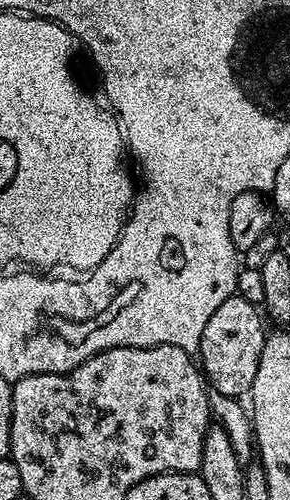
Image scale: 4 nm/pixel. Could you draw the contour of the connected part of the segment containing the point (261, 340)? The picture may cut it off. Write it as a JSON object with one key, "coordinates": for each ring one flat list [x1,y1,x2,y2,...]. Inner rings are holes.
{"coordinates":[[234,296,223,300,223,304,215,308,211,320,207,320,207,328,203,328,199,366,208,385,218,389,224,396,240,399,253,389,259,356,267,337,267,329,261,323,261,318,262,311,254,303,247,298]]}

